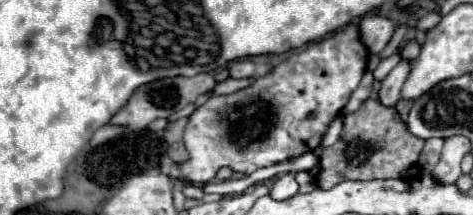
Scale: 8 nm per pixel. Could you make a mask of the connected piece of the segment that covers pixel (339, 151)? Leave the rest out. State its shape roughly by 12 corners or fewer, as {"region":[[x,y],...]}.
{"region":[[377,97],[323,149],[317,187],[419,175],[425,141]]}

